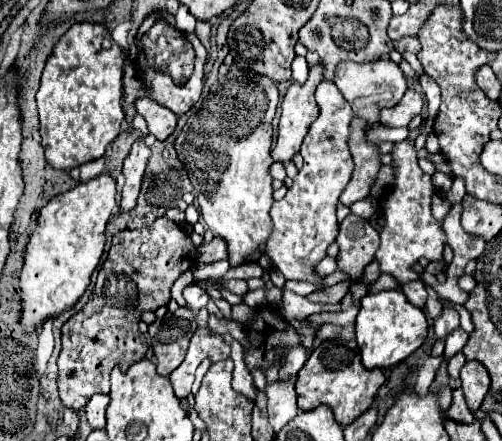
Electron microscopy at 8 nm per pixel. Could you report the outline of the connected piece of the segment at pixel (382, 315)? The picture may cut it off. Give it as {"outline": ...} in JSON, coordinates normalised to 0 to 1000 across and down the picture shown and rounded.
{"outline":[[[759,660],[747,669],[727,669],[719,678],[719,701],[707,723],[711,778],[719,791],[723,828],[731,837],[771,837],[803,814],[811,814],[823,796],[831,796],[851,764],[851,723],[839,701],[823,696],[799,660]]]}

